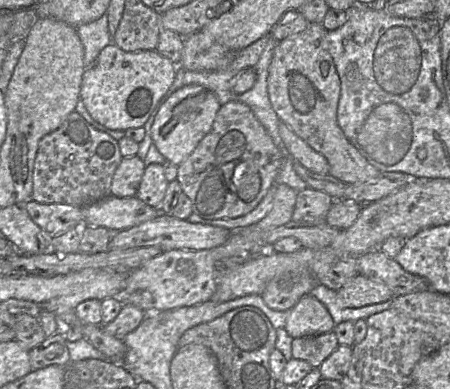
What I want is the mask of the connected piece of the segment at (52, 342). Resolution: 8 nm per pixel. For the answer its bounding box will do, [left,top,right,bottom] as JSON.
[29,333,70,371]

